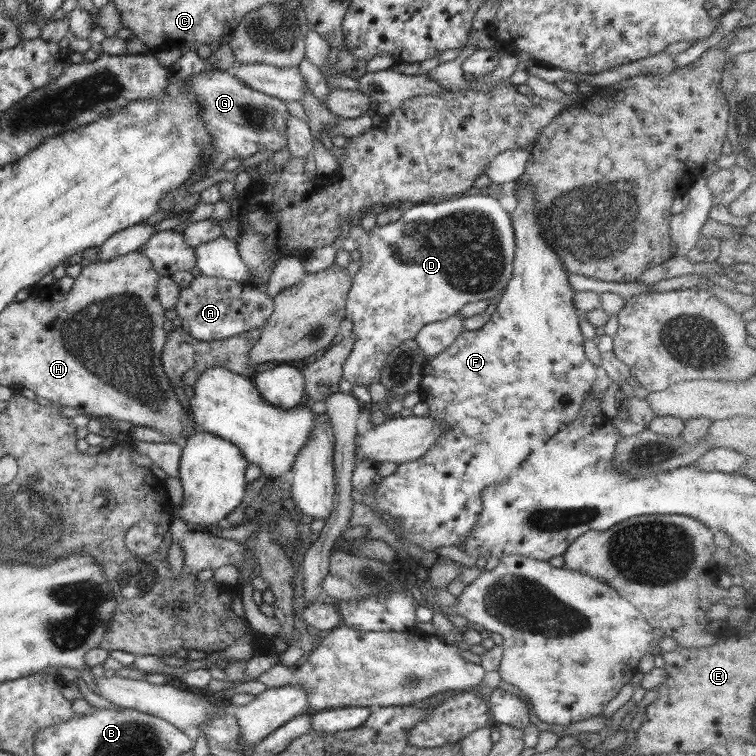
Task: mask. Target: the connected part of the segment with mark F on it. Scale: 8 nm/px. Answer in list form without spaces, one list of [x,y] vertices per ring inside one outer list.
[[[513,189],[513,196],[516,200],[512,218],[512,228],[514,231],[514,260],[512,261],[512,276],[507,282],[505,289],[502,291],[501,300],[497,302],[494,313],[489,317],[489,321],[485,323],[481,328],[473,331],[461,331],[455,340],[445,348],[442,352],[439,352],[436,356],[427,359],[422,365],[421,380],[419,383],[418,395],[420,400],[427,404],[427,413],[424,414],[425,418],[431,418],[431,420],[437,420],[443,424],[443,431],[441,436],[435,439],[435,443],[423,453],[423,456],[419,459],[407,461],[402,465],[396,465],[396,469],[393,473],[379,479],[374,484],[373,495],[375,512],[383,512],[383,514],[389,514],[392,516],[389,522],[393,522],[399,526],[399,532],[401,532],[401,538],[407,542],[407,544],[413,544],[418,546],[421,550],[429,550],[431,552],[437,551],[437,548],[445,548],[445,546],[460,546],[461,542],[468,538],[469,532],[471,532],[471,526],[475,524],[475,520],[479,518],[479,512],[481,512],[481,500],[480,495],[483,488],[491,486],[491,484],[497,484],[497,482],[503,482],[511,476],[513,470],[517,470],[517,466],[529,456],[529,450],[533,447],[537,447],[547,438],[551,438],[551,435],[557,432],[557,428],[563,424],[569,424],[571,420],[579,416],[581,404],[585,400],[585,396],[590,394],[591,386],[595,380],[596,369],[585,358],[583,352],[584,338],[579,332],[579,325],[577,325],[577,310],[573,307],[573,294],[574,291],[570,289],[567,282],[568,273],[563,269],[560,261],[556,258],[556,255],[548,248],[548,245],[540,238],[539,226],[537,225],[534,210],[535,210],[535,194],[529,192],[529,190]]]

